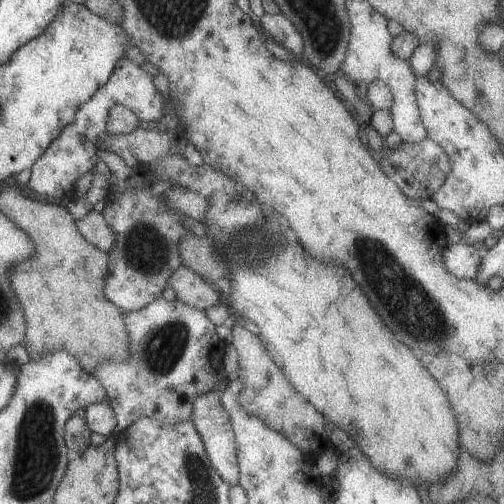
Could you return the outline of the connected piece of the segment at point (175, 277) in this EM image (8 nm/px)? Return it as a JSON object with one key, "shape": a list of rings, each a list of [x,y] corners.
{"shape":[[[185,264],[179,265],[171,274],[168,287],[175,293],[177,301],[197,310],[204,311],[219,303],[219,293],[215,287]]]}

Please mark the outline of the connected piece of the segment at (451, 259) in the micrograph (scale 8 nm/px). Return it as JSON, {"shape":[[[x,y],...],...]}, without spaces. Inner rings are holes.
{"shape":[[[447,243],[443,256],[443,266],[455,278],[473,280],[477,276],[477,268],[481,262],[483,248],[465,243]]]}

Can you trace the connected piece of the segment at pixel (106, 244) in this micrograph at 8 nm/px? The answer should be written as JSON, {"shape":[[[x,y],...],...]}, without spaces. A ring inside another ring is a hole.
{"shape":[[[91,209],[85,216],[74,220],[79,234],[99,250],[108,253],[115,244],[115,234],[107,226],[102,213]]]}

